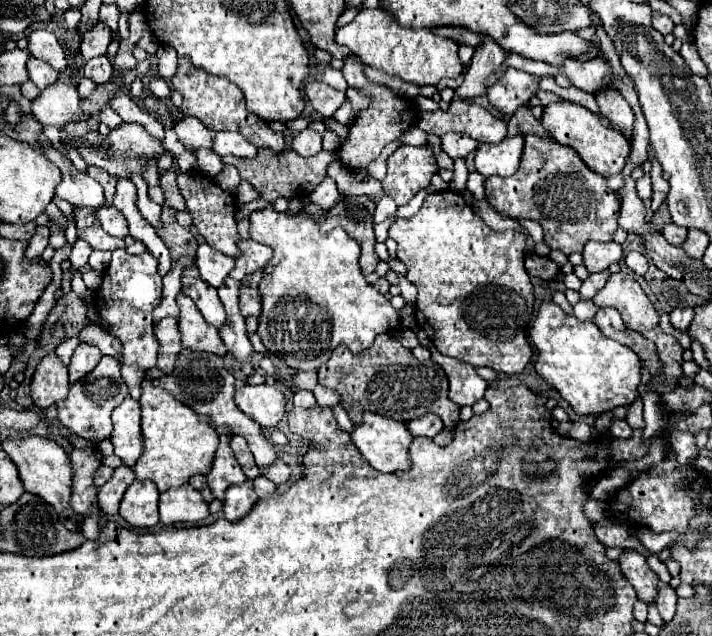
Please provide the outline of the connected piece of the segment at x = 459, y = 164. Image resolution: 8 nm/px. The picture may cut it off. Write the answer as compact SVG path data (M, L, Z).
M458 158L454 160L453 172L453 190L457 192L465 190L469 175L468 169L465 164L465 159Z

